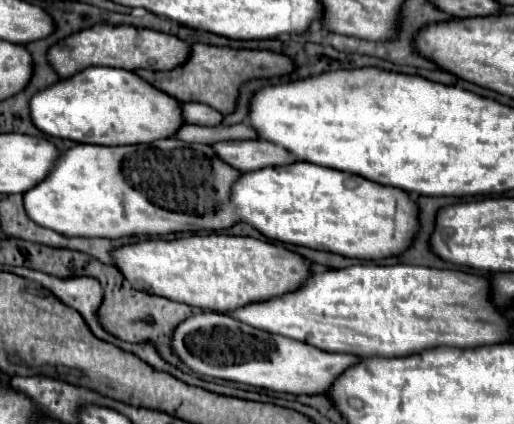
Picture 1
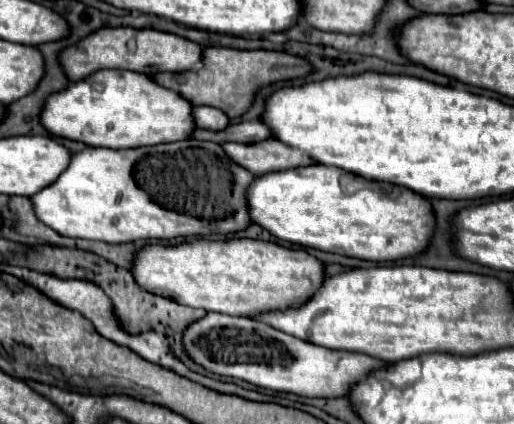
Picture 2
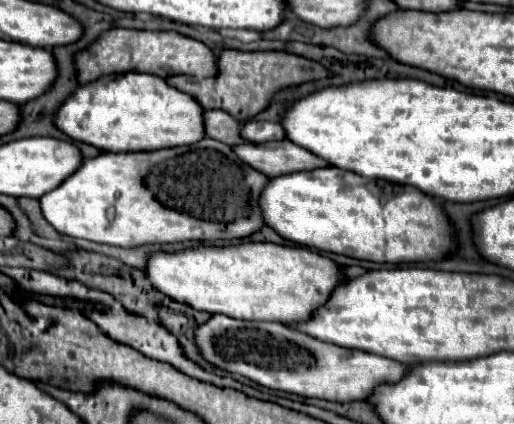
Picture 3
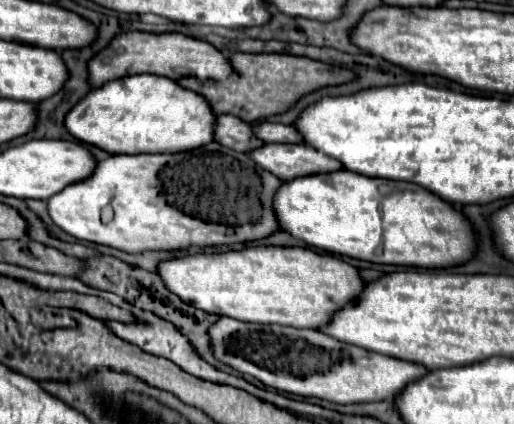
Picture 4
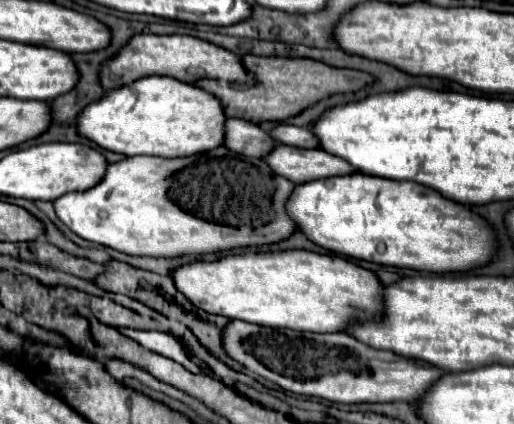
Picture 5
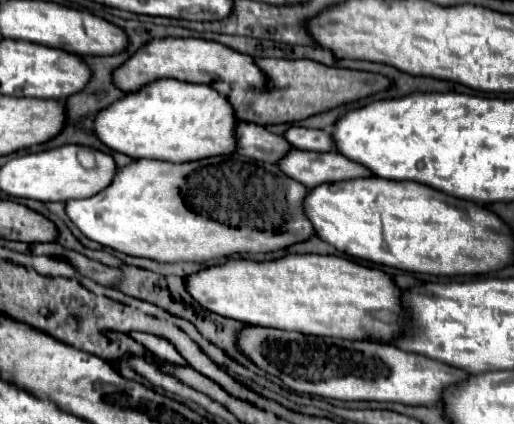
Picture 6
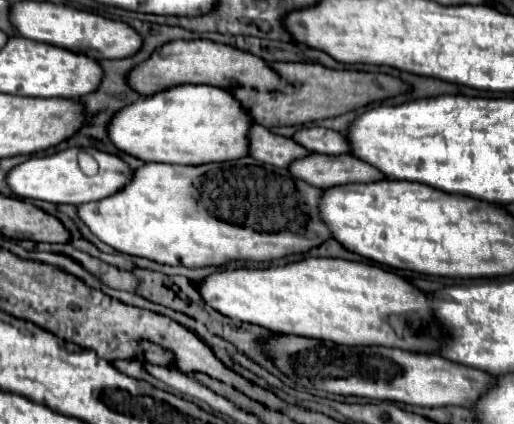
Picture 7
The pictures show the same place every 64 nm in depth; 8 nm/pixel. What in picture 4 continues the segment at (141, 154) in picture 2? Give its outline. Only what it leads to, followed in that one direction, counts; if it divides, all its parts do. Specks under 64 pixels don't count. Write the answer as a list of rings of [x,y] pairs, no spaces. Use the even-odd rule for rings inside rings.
[[[218,142],[202,148],[178,154],[116,154],[108,160],[98,162],[94,174],[78,184],[66,186],[62,192],[48,200],[48,212],[54,224],[72,234],[78,240],[112,246],[122,252],[172,252],[190,246],[230,246],[244,244],[272,236],[280,230],[280,222],[274,212],[274,194],[282,186],[282,180],[272,172],[260,168],[248,154],[230,150]],[[104,208],[112,208],[114,216],[110,222],[102,220]]]

